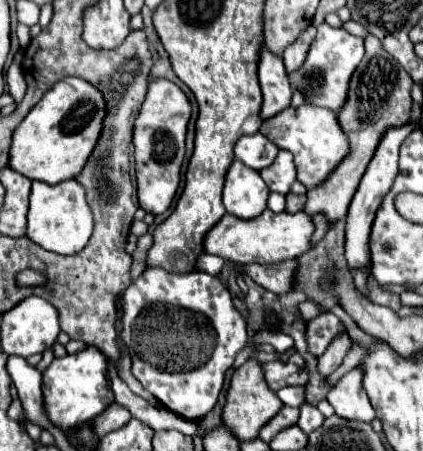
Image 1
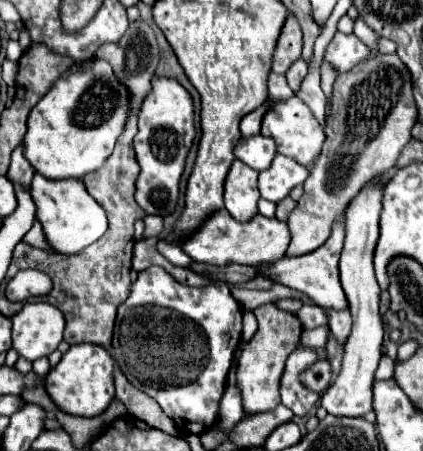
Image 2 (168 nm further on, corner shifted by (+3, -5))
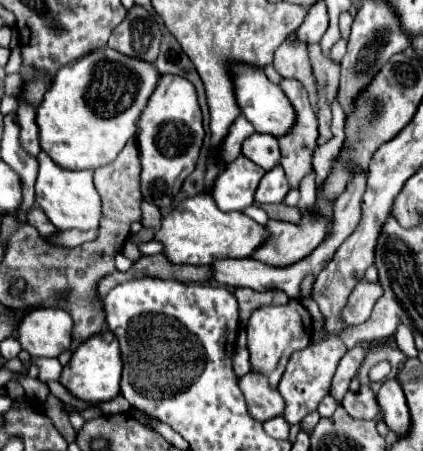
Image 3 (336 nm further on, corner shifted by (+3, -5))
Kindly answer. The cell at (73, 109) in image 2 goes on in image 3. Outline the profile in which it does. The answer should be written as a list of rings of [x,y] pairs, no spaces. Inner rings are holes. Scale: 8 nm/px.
[[[108,46],[60,68],[36,110],[42,150],[68,170],[94,170],[114,162],[124,144],[136,134],[138,116],[158,78],[160,72],[154,62],[124,56]]]

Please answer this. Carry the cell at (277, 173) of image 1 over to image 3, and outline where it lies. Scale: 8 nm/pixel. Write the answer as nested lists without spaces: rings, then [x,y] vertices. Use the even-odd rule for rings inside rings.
[[[280,166],[272,168],[270,172],[266,172],[256,188],[256,194],[254,194],[254,200],[258,204],[278,204],[284,200],[284,196],[288,194],[290,186],[288,186],[288,180],[286,180],[286,174],[282,172]]]

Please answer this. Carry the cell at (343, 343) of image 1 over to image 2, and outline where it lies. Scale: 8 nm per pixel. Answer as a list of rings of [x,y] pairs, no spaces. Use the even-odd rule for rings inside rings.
[[[348,310],[330,312],[330,324],[328,326],[330,326],[330,332],[336,338],[336,342],[342,346],[346,342],[346,336],[350,334],[350,328],[352,328],[350,312]]]

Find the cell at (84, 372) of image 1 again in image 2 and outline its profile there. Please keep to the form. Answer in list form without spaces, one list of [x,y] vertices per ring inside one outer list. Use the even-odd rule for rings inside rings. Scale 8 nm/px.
[[[76,344],[62,356],[62,360],[48,372],[44,378],[46,394],[52,402],[70,416],[100,416],[114,398],[114,380],[112,380],[114,360],[112,356],[96,344]]]

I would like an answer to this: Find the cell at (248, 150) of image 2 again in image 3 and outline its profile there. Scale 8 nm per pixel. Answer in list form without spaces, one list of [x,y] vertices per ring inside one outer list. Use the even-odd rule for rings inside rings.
[[[254,132],[244,140],[242,154],[248,156],[252,162],[262,166],[264,170],[272,170],[280,160],[278,160],[278,140],[270,134],[258,134]]]

